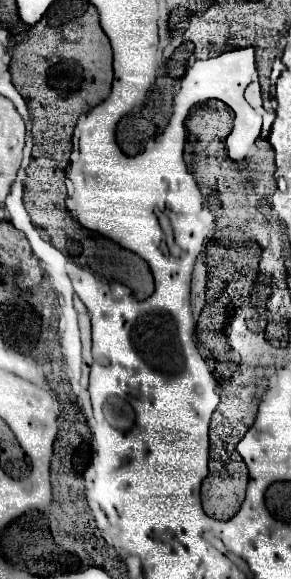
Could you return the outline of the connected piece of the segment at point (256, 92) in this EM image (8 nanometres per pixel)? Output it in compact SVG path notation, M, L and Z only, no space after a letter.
M252 82L248 88L246 88L246 100L252 108L256 108L258 112L264 112L262 110L262 98L260 98L260 84L258 82Z

